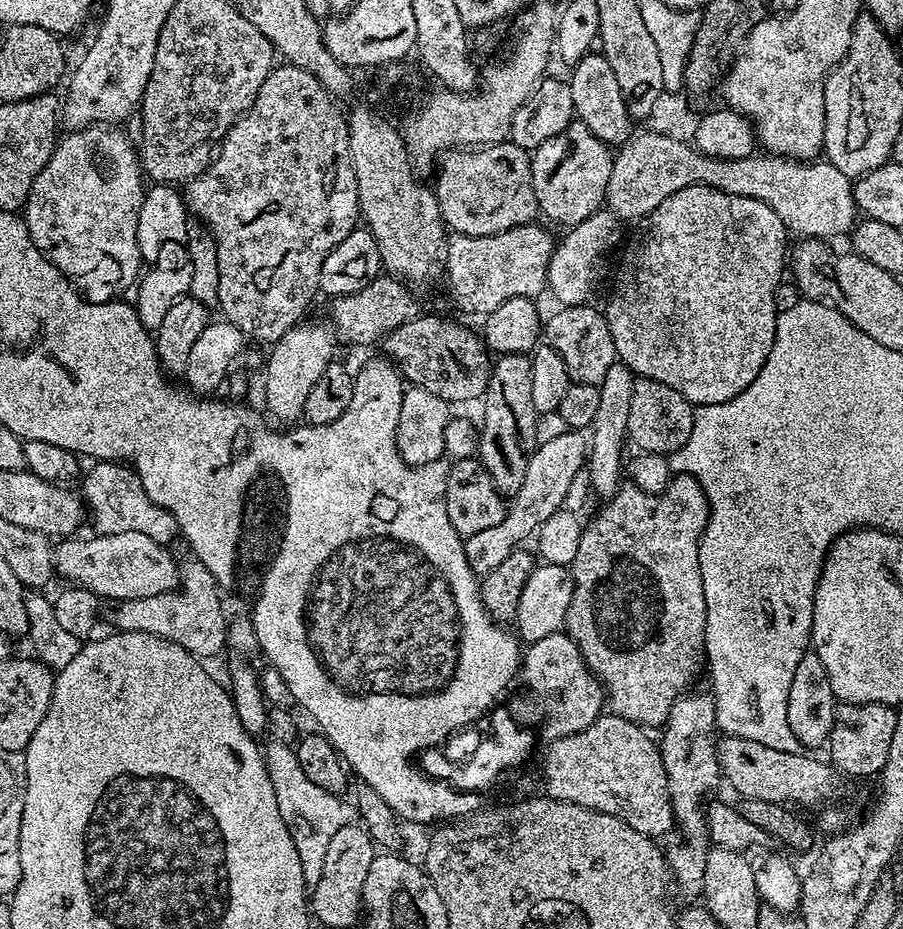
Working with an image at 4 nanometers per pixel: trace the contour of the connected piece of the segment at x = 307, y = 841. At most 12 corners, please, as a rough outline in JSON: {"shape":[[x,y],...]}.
{"shape":[[269,739],[264,765],[294,838],[305,888],[358,813],[310,782],[293,745]]}

